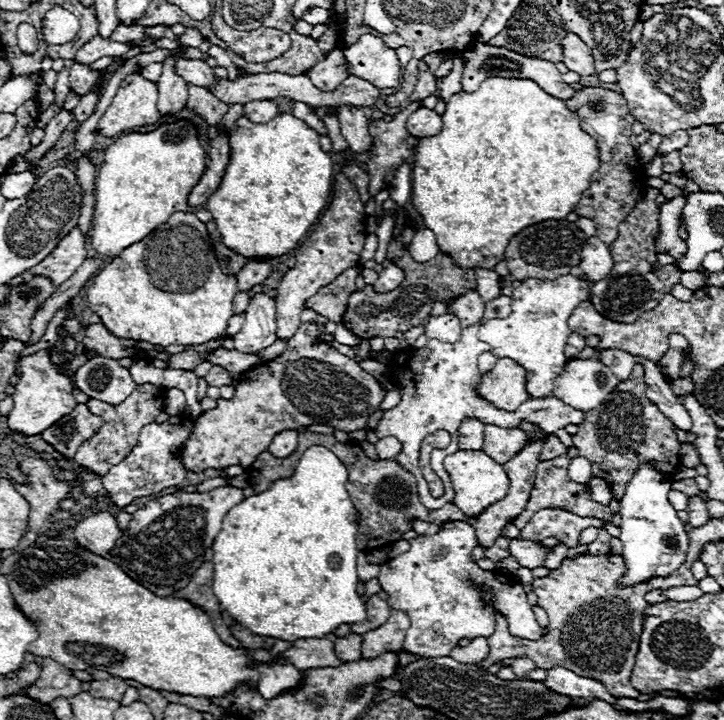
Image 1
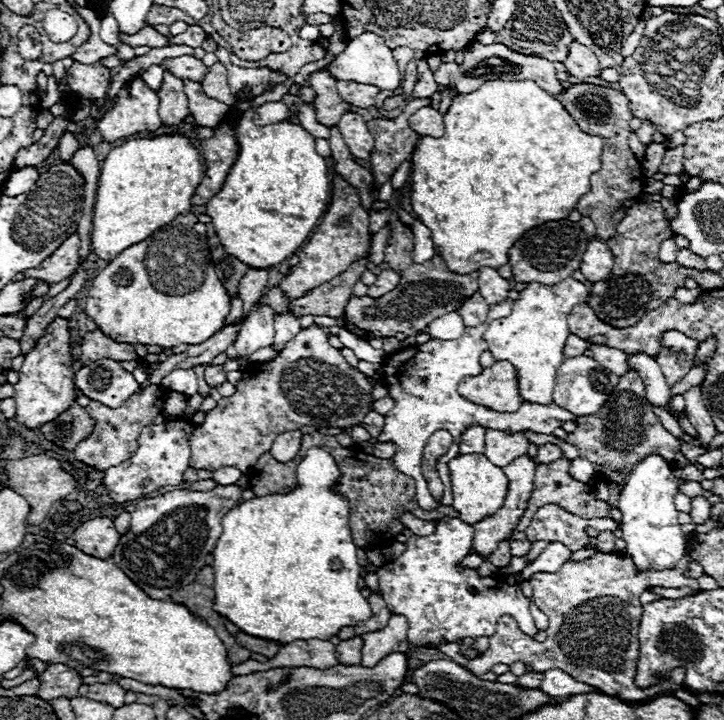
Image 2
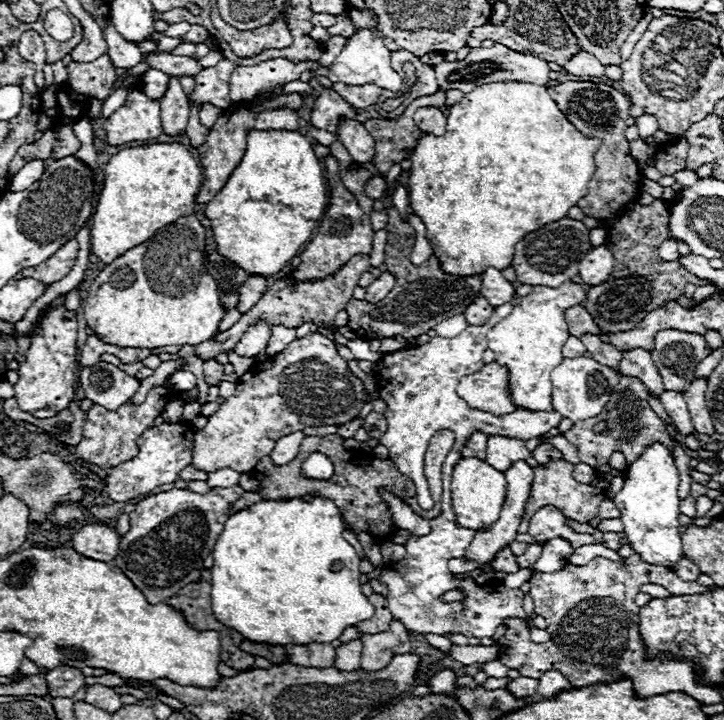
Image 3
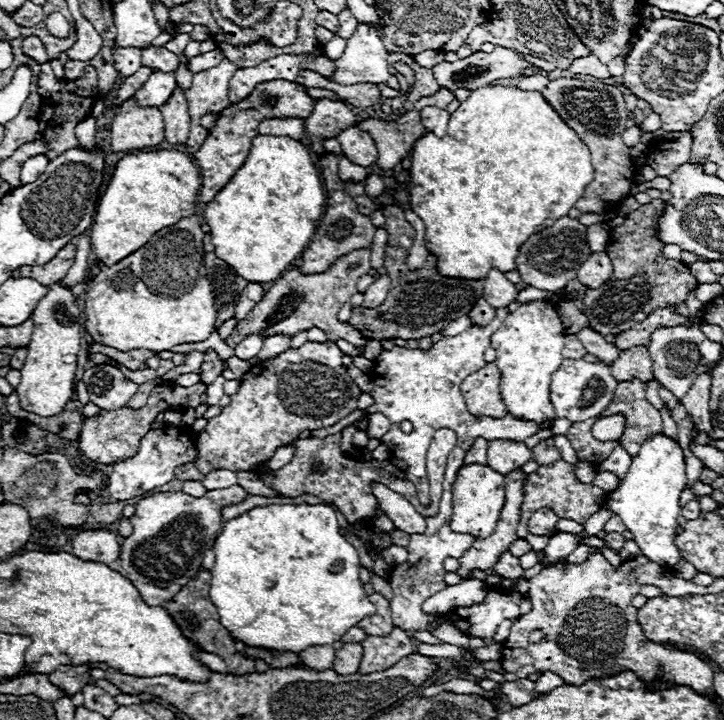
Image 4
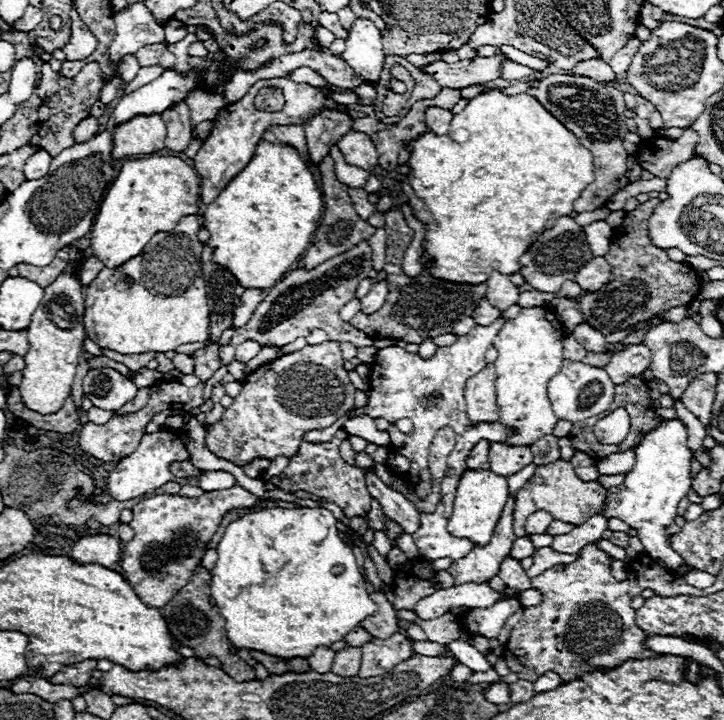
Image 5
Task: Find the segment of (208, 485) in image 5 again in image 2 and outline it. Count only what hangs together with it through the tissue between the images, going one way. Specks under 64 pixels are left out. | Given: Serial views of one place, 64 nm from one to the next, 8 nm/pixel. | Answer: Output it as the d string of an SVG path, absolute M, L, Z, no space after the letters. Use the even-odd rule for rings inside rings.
M220 468L214 472L212 480L220 486L230 486L230 484L236 484L238 480L242 478L242 472L236 470L236 468Z

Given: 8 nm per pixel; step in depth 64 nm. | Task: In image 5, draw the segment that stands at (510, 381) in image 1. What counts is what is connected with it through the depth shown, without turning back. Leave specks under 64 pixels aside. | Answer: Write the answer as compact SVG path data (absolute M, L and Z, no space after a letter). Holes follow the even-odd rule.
M488 364L484 372L478 372L476 376L472 376L472 380L466 382L464 396L466 396L466 406L468 406L468 420L472 424L498 420L494 380L496 380L494 364Z

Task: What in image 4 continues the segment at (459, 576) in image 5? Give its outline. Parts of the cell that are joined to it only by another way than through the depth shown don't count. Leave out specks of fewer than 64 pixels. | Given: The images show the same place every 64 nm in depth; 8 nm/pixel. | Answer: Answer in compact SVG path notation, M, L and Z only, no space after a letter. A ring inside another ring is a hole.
M514 470L506 474L506 504L500 512L500 520L496 524L496 530L492 536L484 540L474 540L472 548L458 558L460 568L456 570L458 576L468 578L474 570L492 570L496 560L510 548L510 544L518 538L516 536L516 526L520 518L520 504L522 504L522 484L526 476L522 470Z

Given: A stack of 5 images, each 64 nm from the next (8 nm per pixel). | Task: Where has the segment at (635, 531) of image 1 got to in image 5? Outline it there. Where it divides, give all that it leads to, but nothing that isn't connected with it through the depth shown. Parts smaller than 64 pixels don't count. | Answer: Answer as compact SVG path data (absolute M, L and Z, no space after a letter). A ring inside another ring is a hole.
M662 420L654 430L650 430L636 448L636 464L626 474L626 480L608 490L608 498L602 508L602 516L620 518L638 530L638 536L644 544L648 556L668 572L676 572L684 560L678 552L668 546L668 534L664 526L672 524L676 518L676 508L680 500L690 492L692 472L690 462L694 452L688 448L688 428L682 420Z

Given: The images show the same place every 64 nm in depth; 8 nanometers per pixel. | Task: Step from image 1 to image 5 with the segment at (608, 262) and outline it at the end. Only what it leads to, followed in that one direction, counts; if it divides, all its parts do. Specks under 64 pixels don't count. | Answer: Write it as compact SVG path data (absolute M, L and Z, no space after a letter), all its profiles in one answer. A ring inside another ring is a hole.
M594 256L584 268L580 268L580 272L576 274L574 282L584 290L584 292L596 292L600 290L604 284L608 284L612 272L610 266L606 262L606 258Z

